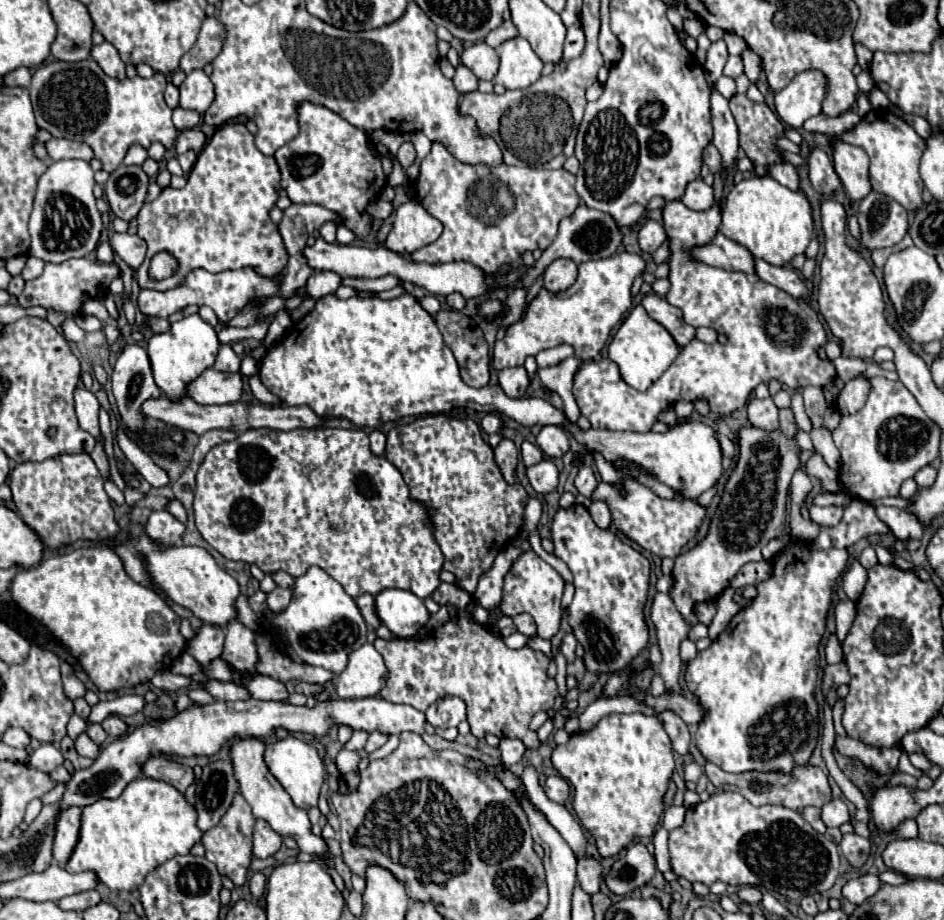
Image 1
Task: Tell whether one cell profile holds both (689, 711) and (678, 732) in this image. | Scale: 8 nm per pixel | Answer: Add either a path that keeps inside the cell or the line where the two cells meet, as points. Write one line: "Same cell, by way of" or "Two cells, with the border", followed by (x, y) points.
Two cells, with the border (656, 713), (662, 712), (664, 709), (674, 710), (691, 727)

